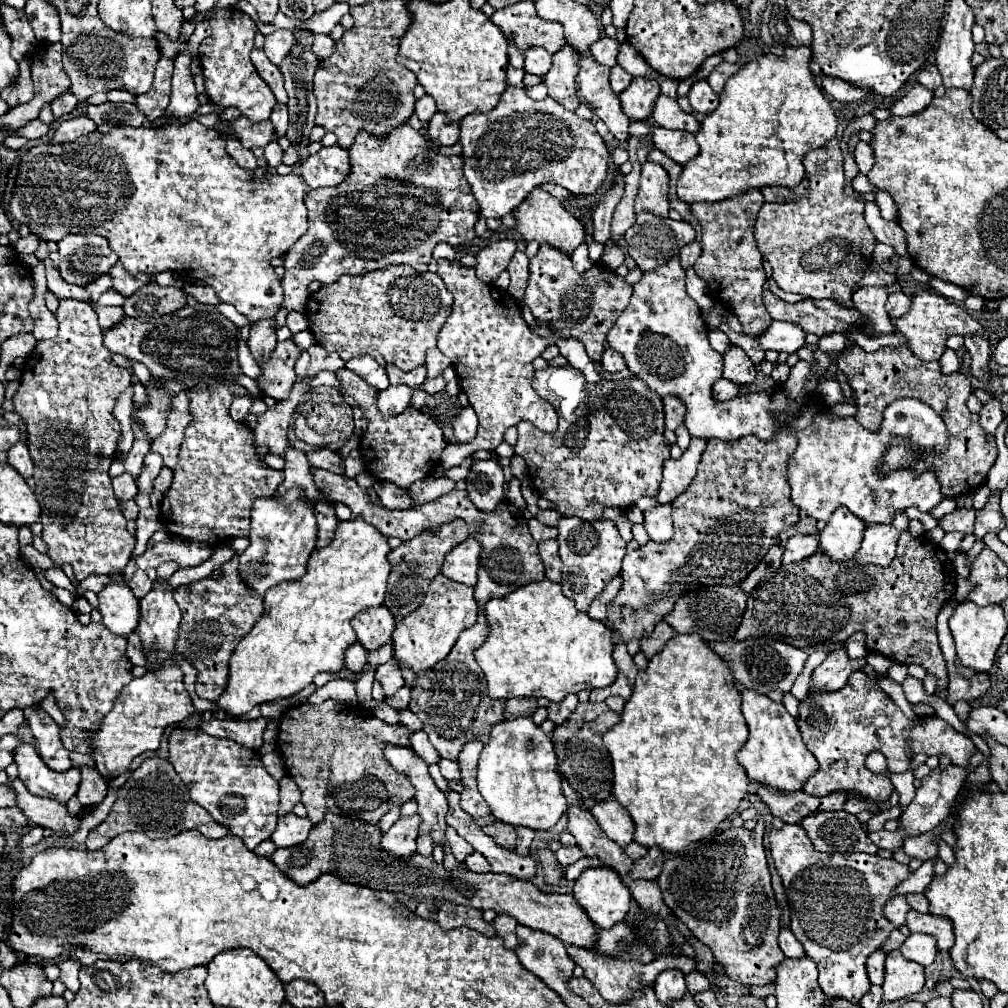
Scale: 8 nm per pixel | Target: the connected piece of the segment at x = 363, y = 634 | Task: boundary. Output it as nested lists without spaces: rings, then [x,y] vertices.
[[[382,606],[366,608],[366,610],[358,612],[352,620],[356,638],[366,650],[378,650],[382,644],[386,644],[392,636],[394,626],[396,626],[396,622],[394,622],[392,614]]]

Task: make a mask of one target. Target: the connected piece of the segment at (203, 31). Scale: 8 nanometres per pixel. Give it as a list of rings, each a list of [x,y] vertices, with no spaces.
[[[198,24],[194,34],[190,36],[186,52],[180,52],[174,58],[174,76],[172,76],[172,94],[170,94],[170,104],[166,108],[166,118],[184,118],[190,116],[198,110],[198,92],[194,88],[194,80],[190,74],[190,62],[192,58],[198,56],[198,46],[200,42],[210,36],[210,24]]]

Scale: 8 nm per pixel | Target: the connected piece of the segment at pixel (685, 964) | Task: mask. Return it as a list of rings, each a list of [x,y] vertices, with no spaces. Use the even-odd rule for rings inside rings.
[[[568,946],[568,956],[578,964],[582,966],[584,970],[584,978],[590,980],[594,984],[594,988],[602,994],[602,998],[606,998],[608,1002],[612,1004],[624,1004],[624,1002],[630,1002],[632,994],[640,988],[646,988],[646,986],[654,986],[658,974],[666,968],[682,968],[686,972],[694,972],[696,970],[696,964],[690,960],[690,958],[684,958],[684,956],[678,956],[678,958],[670,958],[670,956],[658,956],[654,962],[650,964],[636,964],[636,962],[620,962],[618,958],[610,958],[610,956],[602,956],[602,954],[594,954],[592,950],[586,950],[586,948],[578,948],[578,946]]]

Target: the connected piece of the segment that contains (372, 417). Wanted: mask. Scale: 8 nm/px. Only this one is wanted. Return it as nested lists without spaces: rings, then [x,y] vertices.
[[[348,368],[336,372],[336,378],[340,380],[346,394],[350,394],[366,414],[368,428],[360,440],[360,452],[368,464],[368,470],[378,480],[388,480],[402,488],[408,488],[416,480],[430,476],[434,466],[440,462],[442,450],[446,448],[442,428],[436,424],[436,420],[428,414],[422,414],[420,410],[406,410],[394,418],[384,418],[376,408],[376,388],[370,388],[360,376],[350,372]]]

